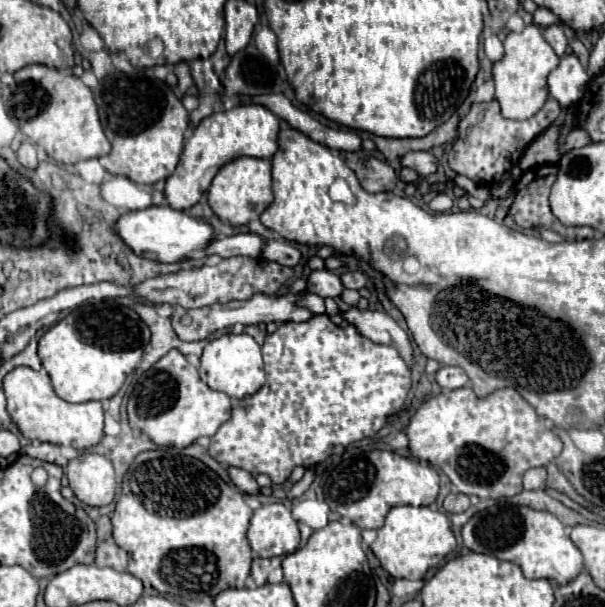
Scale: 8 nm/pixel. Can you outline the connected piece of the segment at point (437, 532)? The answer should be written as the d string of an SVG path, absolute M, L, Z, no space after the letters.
M436 501L430 503L430 505L396 505L390 509L390 513L386 515L386 523L384 527L378 529L378 537L376 541L370 545L370 549L374 551L376 559L380 561L380 565L396 579L424 579L426 573L432 569L432 567L438 567L442 563L442 559L456 547L456 539L454 539L454 533L452 533L452 527L450 527L450 521L445 510L440 511Z

